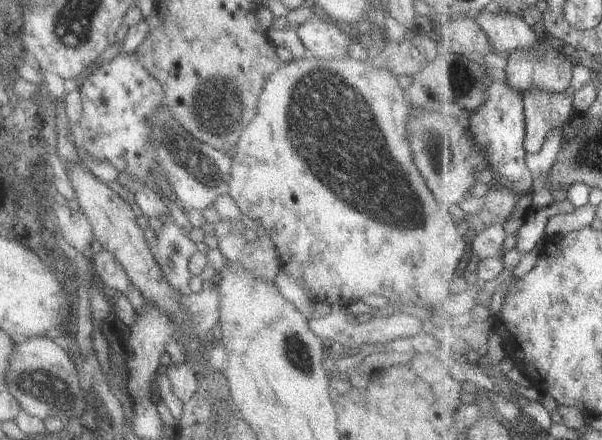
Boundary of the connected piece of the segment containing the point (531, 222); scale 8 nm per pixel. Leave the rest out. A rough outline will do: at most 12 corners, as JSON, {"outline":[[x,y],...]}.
{"outline":[[565,198],[546,208],[530,207],[516,247],[525,255],[546,239],[549,220],[576,207]]}

